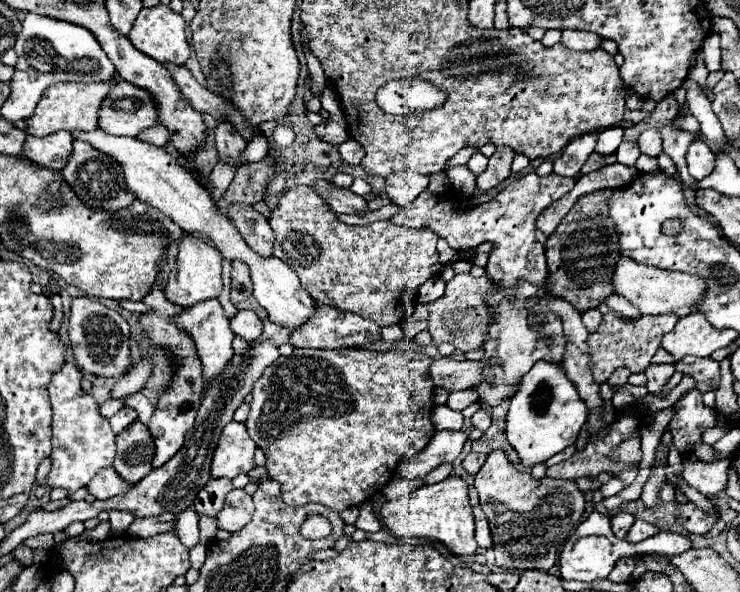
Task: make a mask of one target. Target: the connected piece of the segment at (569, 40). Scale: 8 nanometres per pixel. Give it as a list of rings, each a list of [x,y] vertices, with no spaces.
[[[563,30],[561,42],[571,50],[595,50],[595,48],[601,48],[603,38],[599,34],[593,34],[593,32]]]

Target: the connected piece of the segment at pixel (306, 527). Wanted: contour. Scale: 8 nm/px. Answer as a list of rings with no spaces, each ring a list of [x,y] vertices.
[[[309,516],[303,522],[301,532],[307,538],[323,538],[323,536],[327,536],[331,532],[331,524],[327,524],[327,520],[323,520],[321,516]]]

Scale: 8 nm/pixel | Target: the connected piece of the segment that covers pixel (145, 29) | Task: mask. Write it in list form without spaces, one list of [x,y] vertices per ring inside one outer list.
[[[157,4],[153,8],[143,8],[135,20],[135,28],[129,34],[131,44],[143,52],[145,56],[161,62],[161,64],[177,64],[183,66],[191,54],[191,48],[185,38],[185,20],[181,14],[175,14],[169,6]]]

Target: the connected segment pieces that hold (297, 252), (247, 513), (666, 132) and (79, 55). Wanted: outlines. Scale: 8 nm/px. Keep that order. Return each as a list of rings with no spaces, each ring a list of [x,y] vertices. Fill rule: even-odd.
[[[293,186],[277,202],[277,208],[271,212],[269,224],[275,232],[273,256],[283,260],[293,268],[303,284],[303,288],[317,300],[341,312],[353,312],[357,316],[369,318],[379,326],[399,324],[407,312],[417,304],[417,290],[423,282],[431,278],[431,268],[437,264],[439,254],[435,250],[437,236],[431,230],[413,230],[393,224],[391,220],[373,222],[369,226],[347,226],[339,222],[337,214],[331,212],[327,202],[319,196],[313,186]]]
[[[231,490],[217,516],[217,526],[227,532],[239,532],[253,518],[253,500],[245,490]]]
[[[671,126],[661,128],[661,134],[663,134],[663,152],[673,158],[673,162],[677,164],[677,170],[679,170],[683,182],[695,190],[695,184],[697,184],[697,182],[691,180],[691,176],[689,176],[689,172],[687,172],[685,154],[687,154],[689,144],[691,144],[697,136],[701,136],[703,140],[705,140],[705,136],[703,136],[701,132],[699,132],[699,134],[689,134],[689,132],[685,132],[685,130],[673,130]]]
[[[27,14],[27,18],[21,22],[15,52],[19,60],[15,64],[15,74],[11,78],[11,94],[7,102],[1,106],[1,118],[9,122],[25,120],[27,116],[31,116],[43,92],[51,84],[63,80],[77,80],[91,84],[91,82],[109,82],[115,78],[115,66],[111,64],[111,60],[95,40],[95,36],[87,28],[75,26],[71,22],[39,14]],[[79,62],[83,62],[83,72],[75,72],[75,68],[79,68]]]

